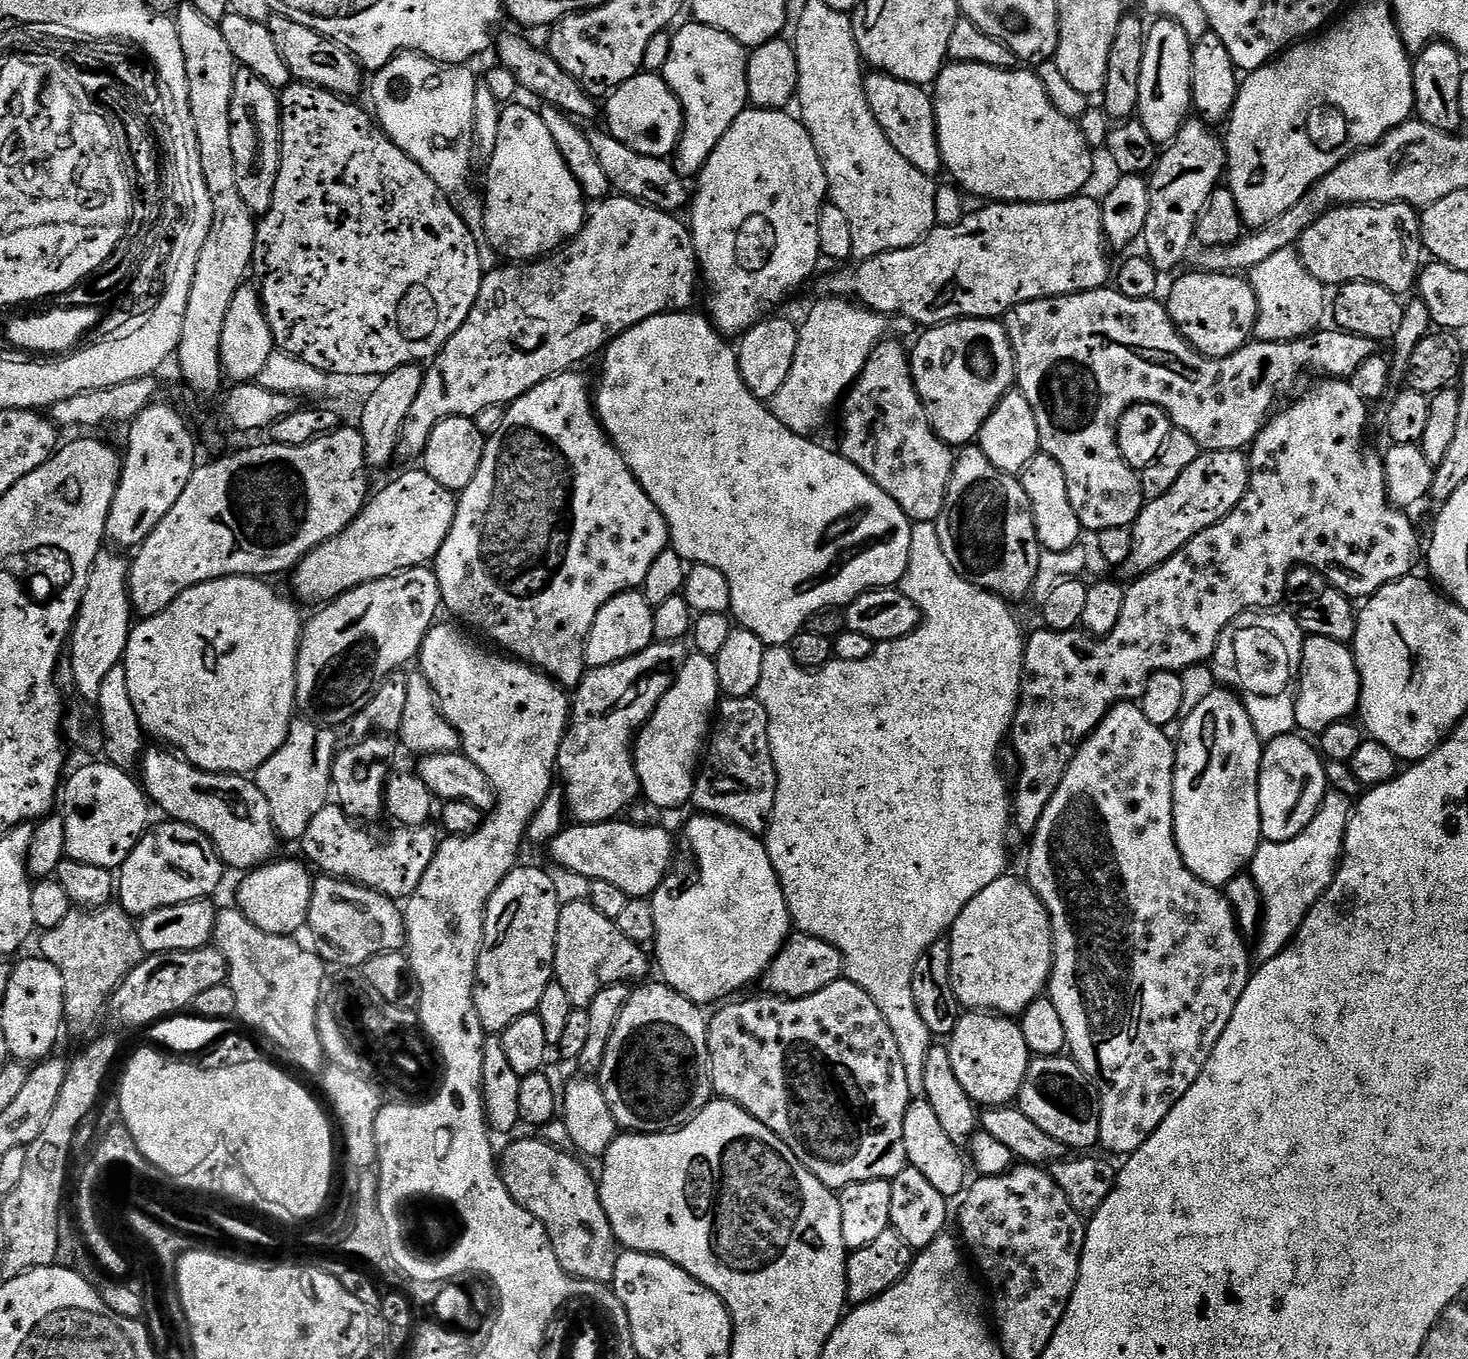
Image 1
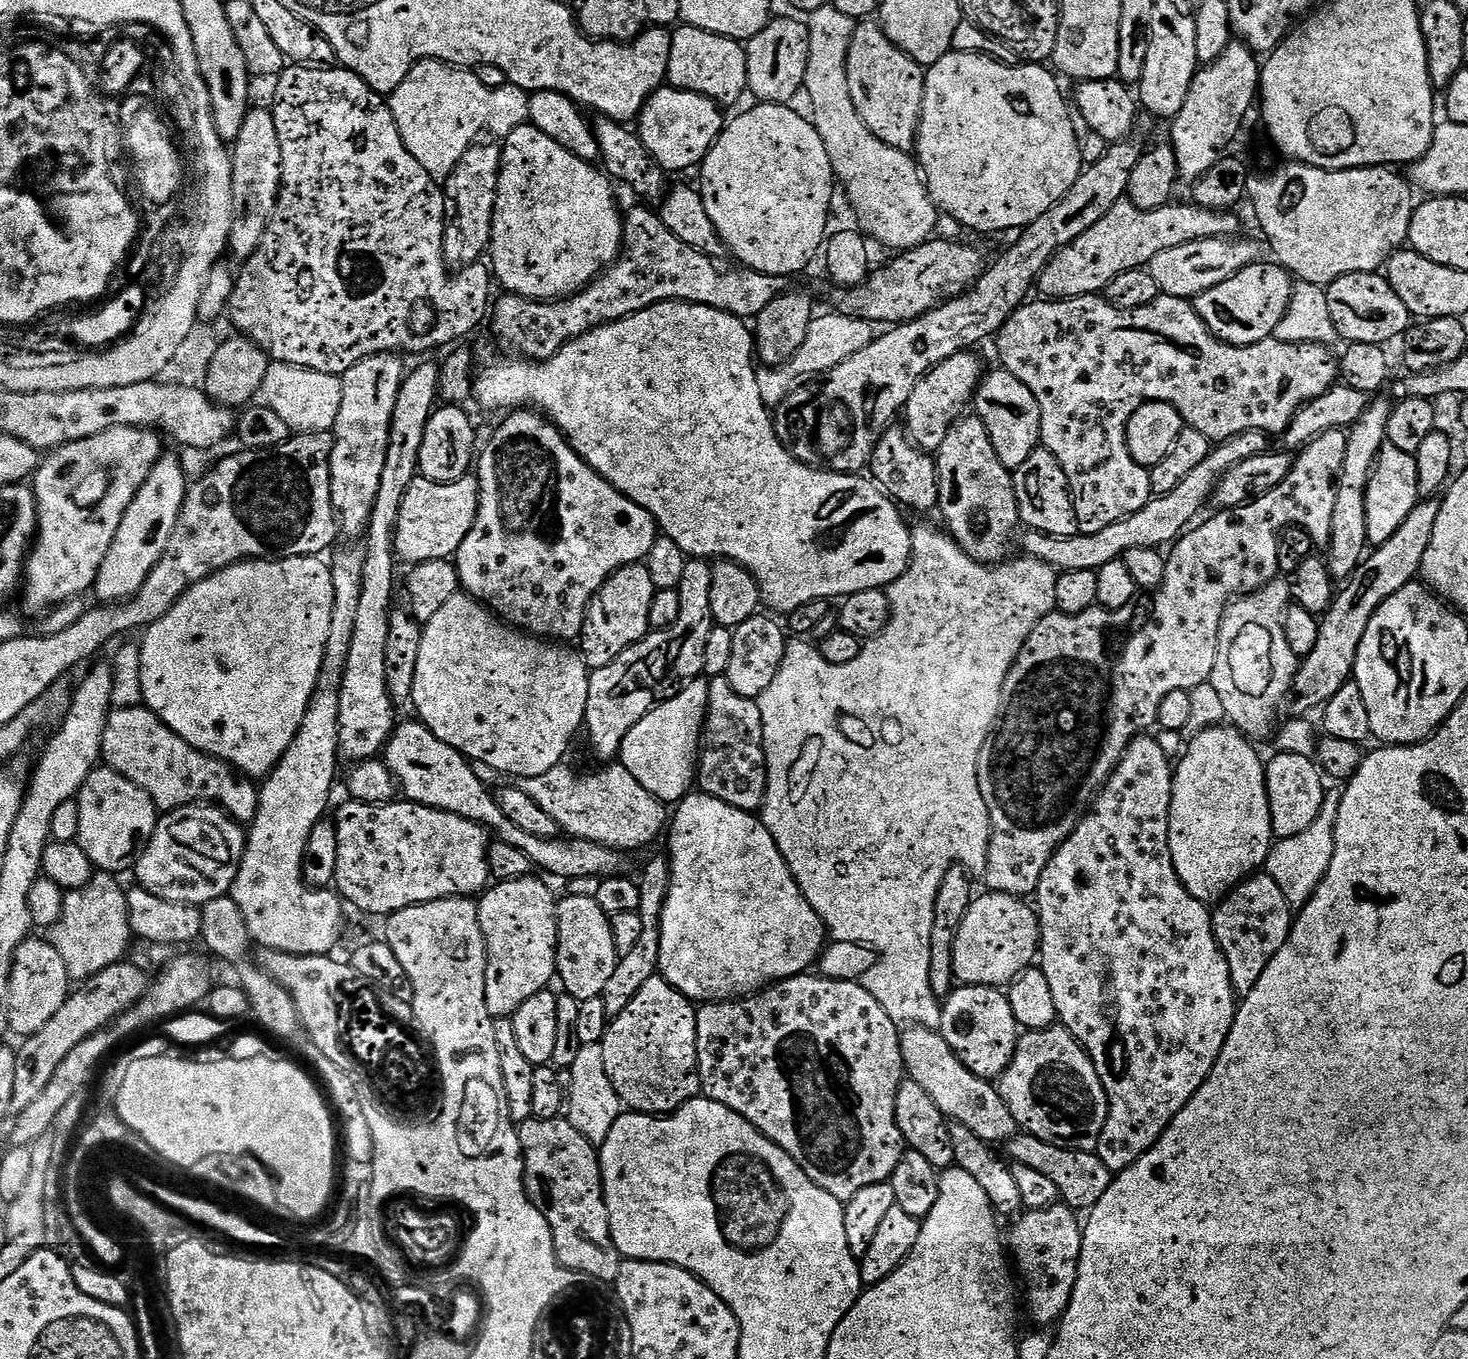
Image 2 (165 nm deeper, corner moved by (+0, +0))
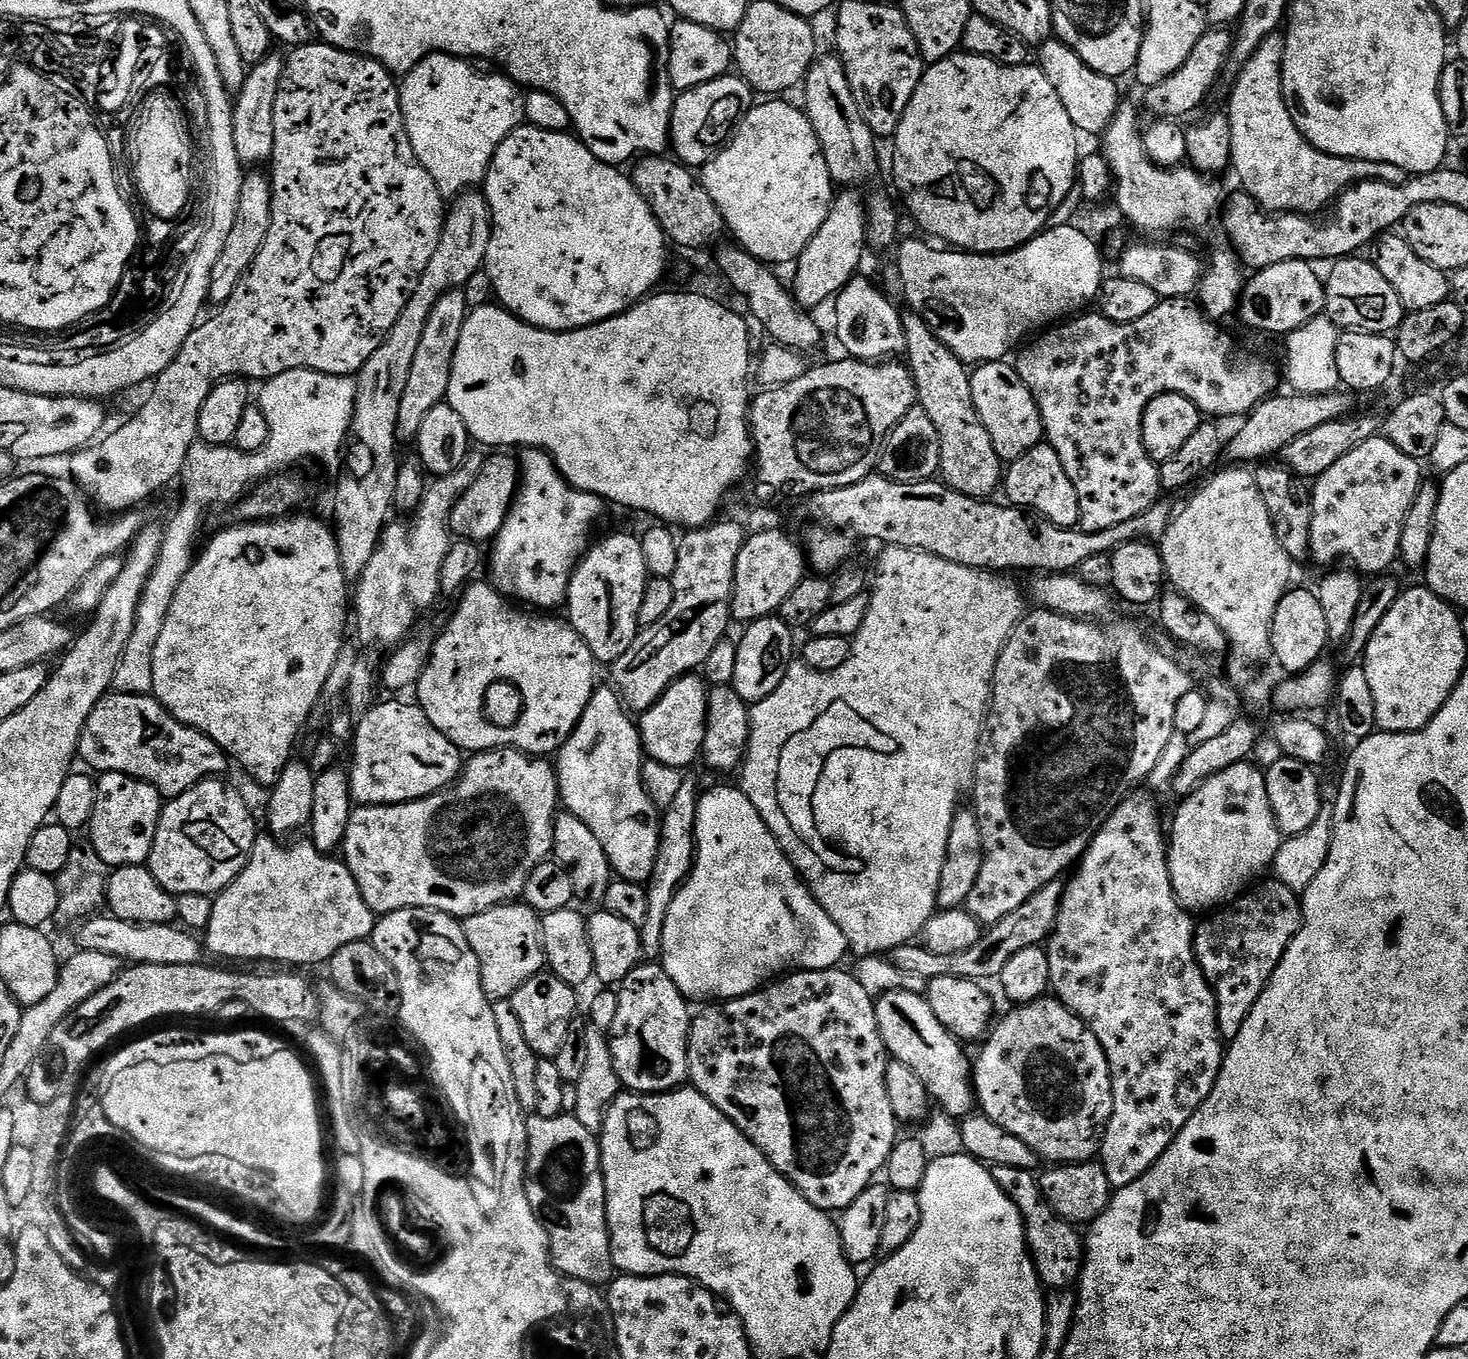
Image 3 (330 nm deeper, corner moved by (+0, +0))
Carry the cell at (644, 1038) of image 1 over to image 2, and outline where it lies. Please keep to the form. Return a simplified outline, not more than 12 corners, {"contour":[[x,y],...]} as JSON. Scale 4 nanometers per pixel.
{"contour":[[652,976],[600,1045],[625,1109],[701,1095],[693,1001]]}

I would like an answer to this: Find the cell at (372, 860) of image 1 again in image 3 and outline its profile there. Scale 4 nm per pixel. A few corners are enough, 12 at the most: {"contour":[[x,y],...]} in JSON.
{"contour":[[515,748],[353,807],[372,912],[467,918],[552,856],[560,778]]}

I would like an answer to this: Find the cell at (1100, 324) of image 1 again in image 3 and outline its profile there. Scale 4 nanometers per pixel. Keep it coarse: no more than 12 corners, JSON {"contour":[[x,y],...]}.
{"contour":[[1191,299],[1065,319],[1014,367],[1078,490],[1079,531],[1158,502],[1140,423],[1277,395]]}

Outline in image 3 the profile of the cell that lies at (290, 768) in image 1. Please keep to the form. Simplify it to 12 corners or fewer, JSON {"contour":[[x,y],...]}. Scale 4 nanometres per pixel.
{"contour":[[257,835],[209,953],[320,964],[378,916],[343,859]]}

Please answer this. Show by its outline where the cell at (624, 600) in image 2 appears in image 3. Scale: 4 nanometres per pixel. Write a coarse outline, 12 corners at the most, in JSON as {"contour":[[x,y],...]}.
{"contour":[[640,536],[593,543],[568,583],[567,623],[611,666],[641,631]]}

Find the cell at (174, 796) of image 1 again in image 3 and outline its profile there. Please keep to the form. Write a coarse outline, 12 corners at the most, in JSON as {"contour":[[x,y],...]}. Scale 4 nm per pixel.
{"contour":[[151,695],[102,697],[78,756],[164,798],[223,777],[218,742]]}

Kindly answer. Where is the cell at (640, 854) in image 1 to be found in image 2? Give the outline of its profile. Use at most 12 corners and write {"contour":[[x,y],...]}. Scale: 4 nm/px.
{"contour":[[397,723],[382,759],[411,803],[458,814],[533,869],[618,876],[615,848],[543,840],[502,814],[468,757]]}

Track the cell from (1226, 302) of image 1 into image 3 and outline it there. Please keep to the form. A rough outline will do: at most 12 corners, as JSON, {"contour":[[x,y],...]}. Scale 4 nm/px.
{"contour":[[1307,260],[1247,281],[1238,317],[1279,338],[1325,315],[1325,281]]}

